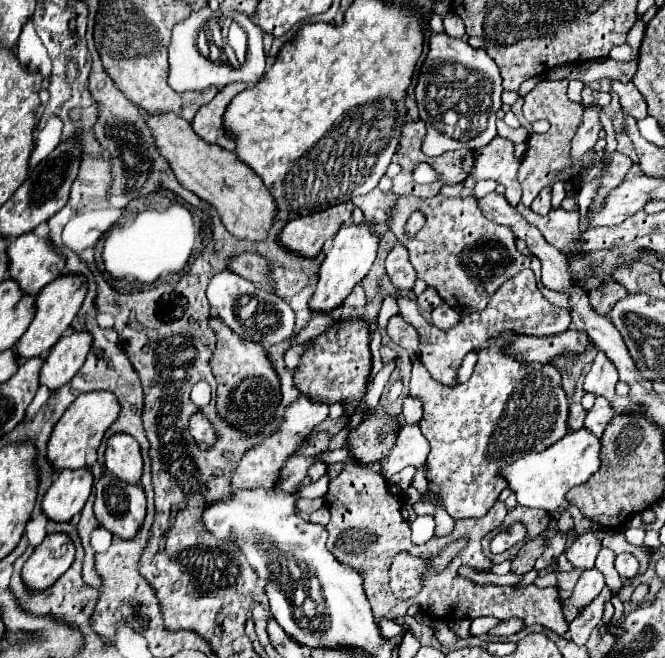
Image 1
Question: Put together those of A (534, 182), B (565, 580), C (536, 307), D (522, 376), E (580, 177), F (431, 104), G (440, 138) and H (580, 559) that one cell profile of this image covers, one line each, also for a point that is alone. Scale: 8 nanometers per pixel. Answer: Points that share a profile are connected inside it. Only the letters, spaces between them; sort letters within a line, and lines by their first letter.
A E
B
C
D
F G
H

